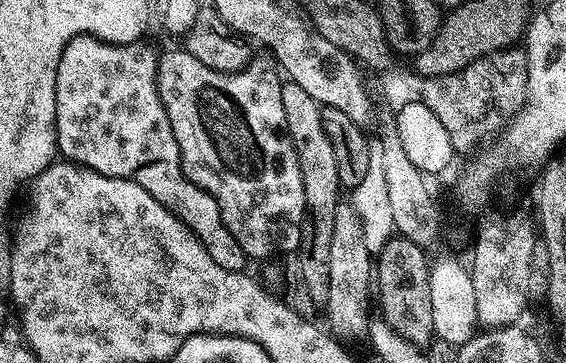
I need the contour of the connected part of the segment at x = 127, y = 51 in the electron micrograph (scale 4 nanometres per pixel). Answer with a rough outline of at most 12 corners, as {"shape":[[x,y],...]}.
{"shape":[[76,36],[55,78],[66,161],[147,190],[223,270],[243,246],[183,174],[145,42]]}

